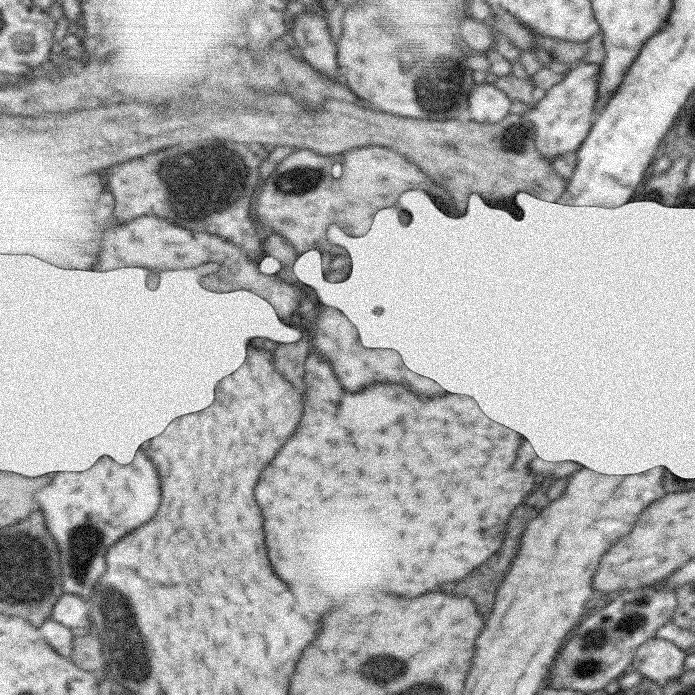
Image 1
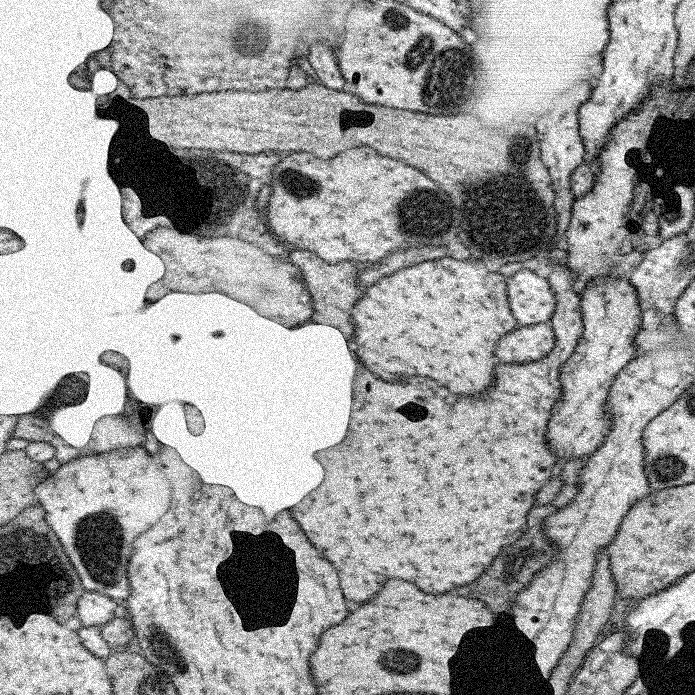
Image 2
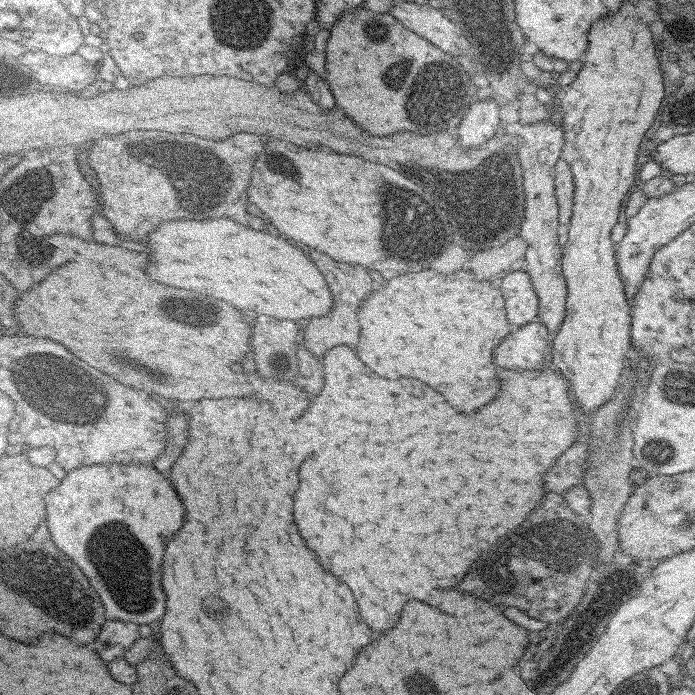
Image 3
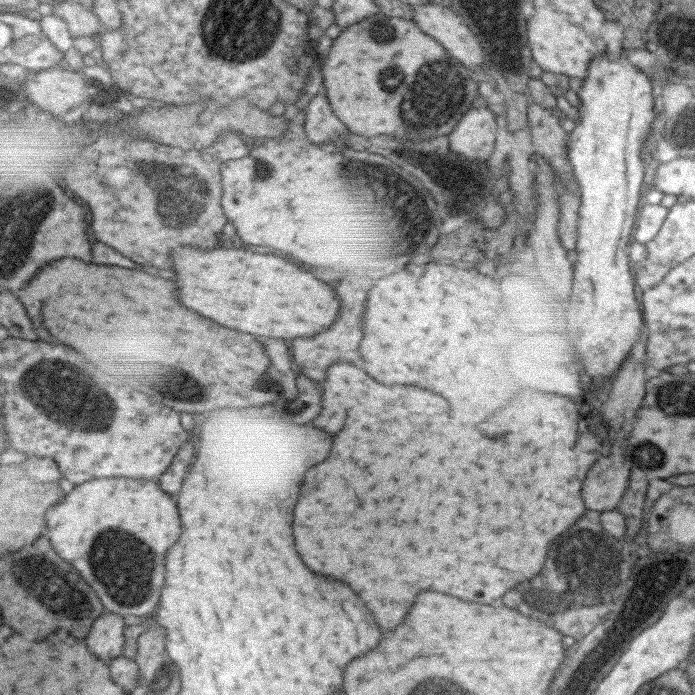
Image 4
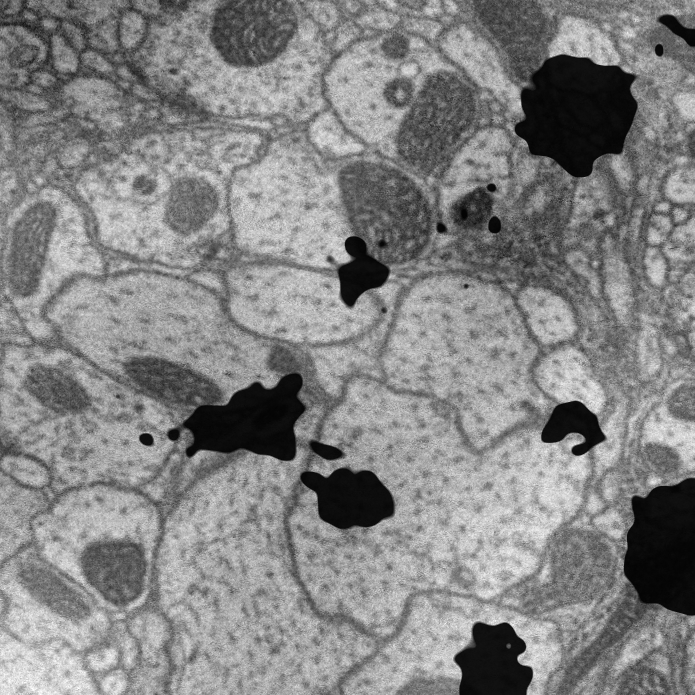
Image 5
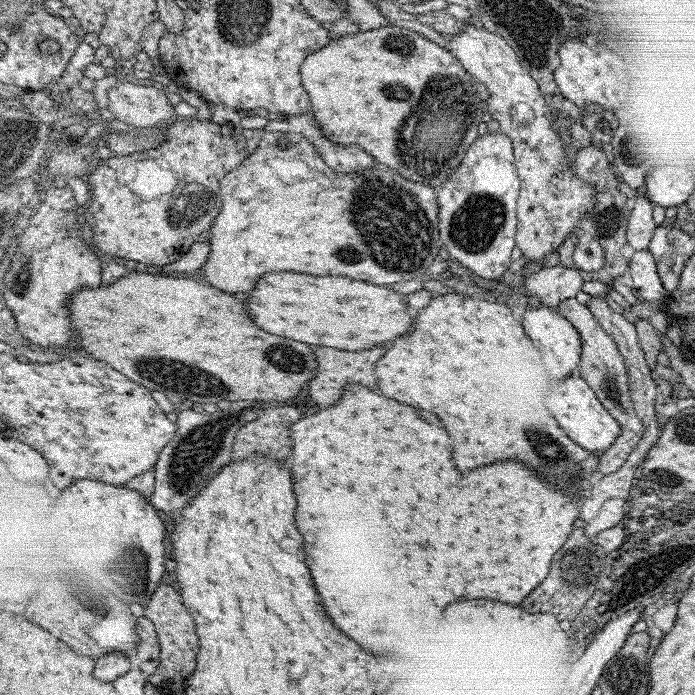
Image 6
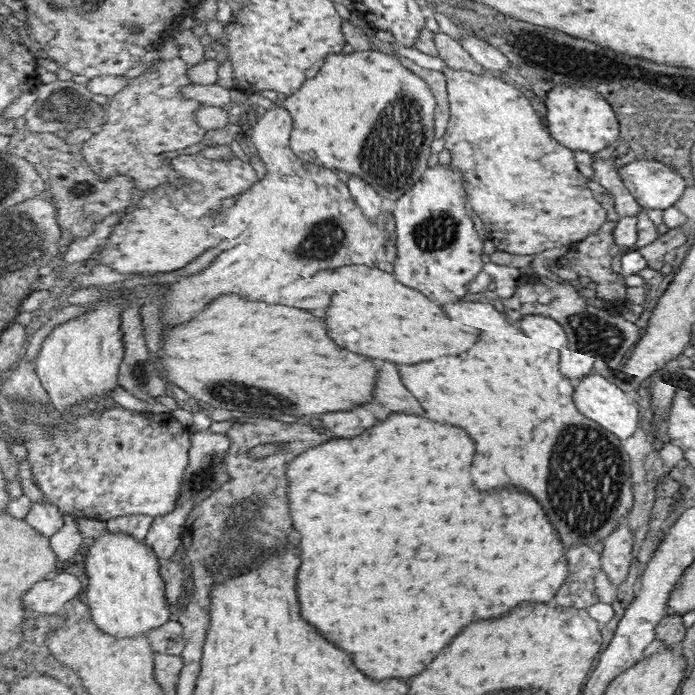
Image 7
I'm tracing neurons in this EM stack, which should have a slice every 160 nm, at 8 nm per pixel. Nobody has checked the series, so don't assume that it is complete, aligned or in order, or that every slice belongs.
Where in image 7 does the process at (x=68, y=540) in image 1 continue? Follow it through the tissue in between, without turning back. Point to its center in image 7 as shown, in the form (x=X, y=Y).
(x=125, y=590)

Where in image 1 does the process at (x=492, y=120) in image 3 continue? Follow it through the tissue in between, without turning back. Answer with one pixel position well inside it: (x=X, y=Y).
(x=489, y=105)

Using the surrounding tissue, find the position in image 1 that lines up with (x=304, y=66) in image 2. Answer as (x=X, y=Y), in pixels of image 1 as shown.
(x=299, y=67)

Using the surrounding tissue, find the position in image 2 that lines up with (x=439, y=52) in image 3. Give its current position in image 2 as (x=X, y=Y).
(x=456, y=46)

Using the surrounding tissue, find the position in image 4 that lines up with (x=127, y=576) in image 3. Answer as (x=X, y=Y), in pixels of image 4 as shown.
(x=122, y=567)

